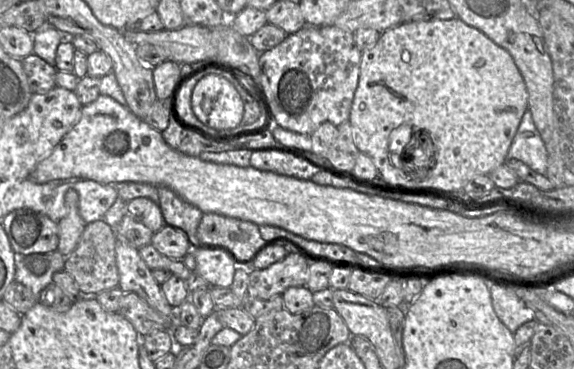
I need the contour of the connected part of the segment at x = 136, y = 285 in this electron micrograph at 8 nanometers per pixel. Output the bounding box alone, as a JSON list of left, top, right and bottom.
[115,241,181,331]

